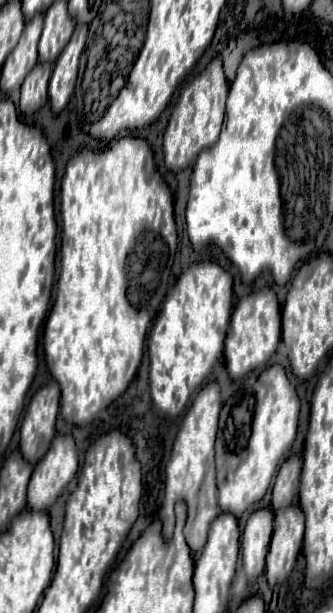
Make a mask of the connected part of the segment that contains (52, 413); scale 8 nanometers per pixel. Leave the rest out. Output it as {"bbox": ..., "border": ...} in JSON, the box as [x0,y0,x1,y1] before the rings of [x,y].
{"bbox":[19,383,61,465],"border":[[[49,383],[33,395],[25,411],[25,417],[21,423],[19,449],[31,465],[39,463],[39,459],[49,451],[51,439],[57,433],[55,423],[59,413],[59,397],[61,397],[59,385]]]}

